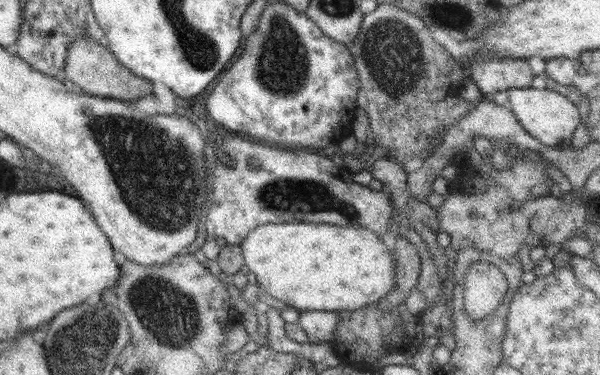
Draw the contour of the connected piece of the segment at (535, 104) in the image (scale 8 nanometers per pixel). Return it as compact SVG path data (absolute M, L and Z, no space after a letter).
M526 87L526 88L511 88L507 90L508 102L507 107L511 113L517 118L523 131L530 137L537 139L539 143L551 147L566 146L569 148L569 143L572 133L579 125L579 114L581 110L579 106L575 106L563 95L547 88Z

